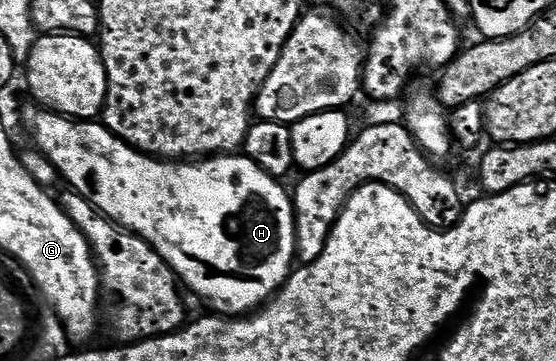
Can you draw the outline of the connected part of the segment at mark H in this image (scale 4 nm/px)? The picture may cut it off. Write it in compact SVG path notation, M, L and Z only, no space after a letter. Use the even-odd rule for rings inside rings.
M30 104L23 110L23 118L27 121L29 129L35 133L34 145L39 153L55 165L60 179L68 182L74 193L86 198L91 205L100 210L105 217L110 218L117 226L124 230L141 236L154 248L165 260L165 264L171 266L176 278L188 291L192 290L199 298L204 298L212 306L214 313L219 316L247 316L264 307L278 294L282 286L291 277L293 263L296 261L295 253L295 203L292 195L283 187L284 183L278 178L269 176L269 172L262 170L253 160L242 153L216 154L198 160L164 160L153 158L150 154L142 154L140 150L132 148L128 142L121 140L114 132L107 129L99 120L72 120L53 113L52 110L44 110L38 105Z

